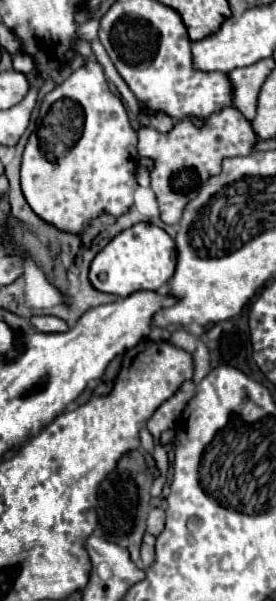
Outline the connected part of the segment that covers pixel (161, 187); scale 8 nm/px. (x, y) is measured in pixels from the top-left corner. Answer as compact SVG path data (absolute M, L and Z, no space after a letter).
M234 107L212 115L204 127L196 127L190 119L178 121L166 135L152 127L142 127L138 131L138 153L140 157L156 159L156 167L150 173L150 187L160 205L160 219L168 225L178 223L184 203L194 199L196 189L204 183L204 179L220 173L220 159L248 155L254 151L256 141L258 139L252 131L252 125Z

